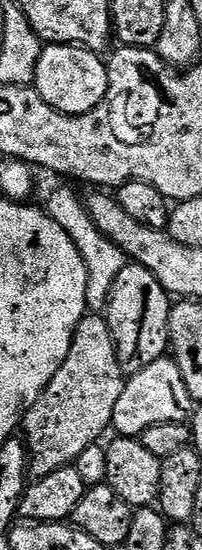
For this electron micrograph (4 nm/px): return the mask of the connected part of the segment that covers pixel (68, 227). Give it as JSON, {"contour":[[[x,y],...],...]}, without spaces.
{"contour":[[[60,188],[54,191],[48,200],[46,211],[54,221],[64,228],[65,233],[72,238],[72,242],[76,244],[81,257],[84,258],[89,274],[87,309],[94,314],[103,313],[109,300],[111,288],[115,284],[116,278],[126,268],[128,257],[92,222],[85,201],[72,189]]]}

